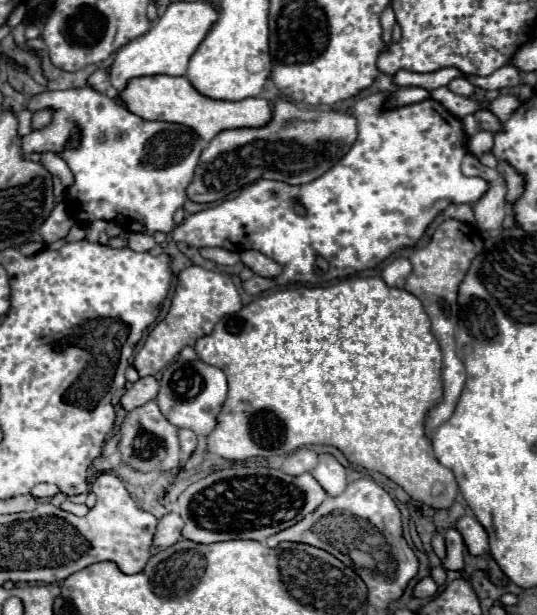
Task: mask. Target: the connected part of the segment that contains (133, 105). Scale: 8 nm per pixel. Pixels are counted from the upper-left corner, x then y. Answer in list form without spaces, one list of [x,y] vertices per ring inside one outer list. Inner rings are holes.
[[[142,76],[142,78],[132,78],[124,90],[120,90],[120,100],[122,104],[136,116],[144,120],[164,120],[164,122],[176,122],[184,124],[200,138],[210,142],[216,134],[222,130],[230,128],[256,128],[264,126],[272,114],[270,102],[264,98],[244,98],[240,102],[224,102],[224,100],[212,100],[196,92],[196,88],[188,82],[188,78],[180,76]]]

